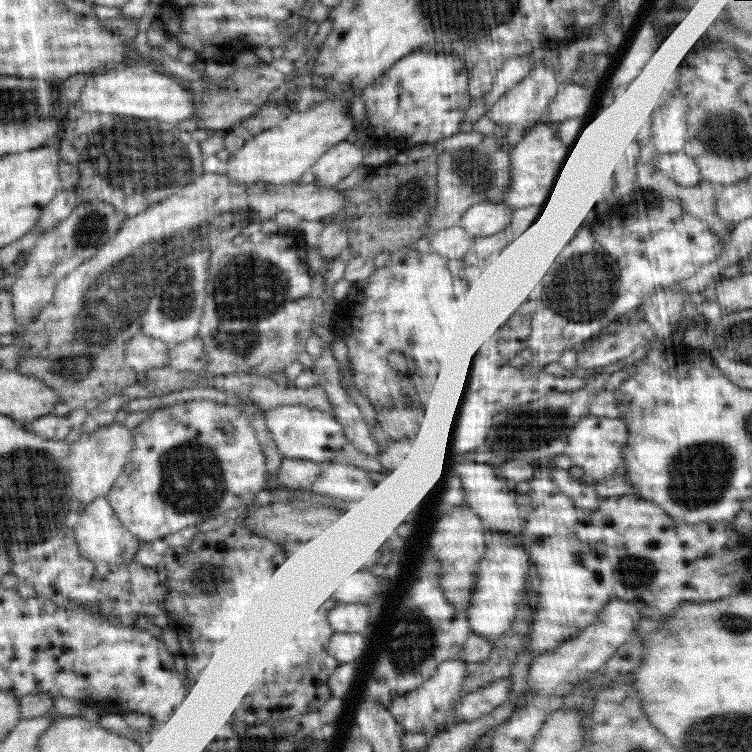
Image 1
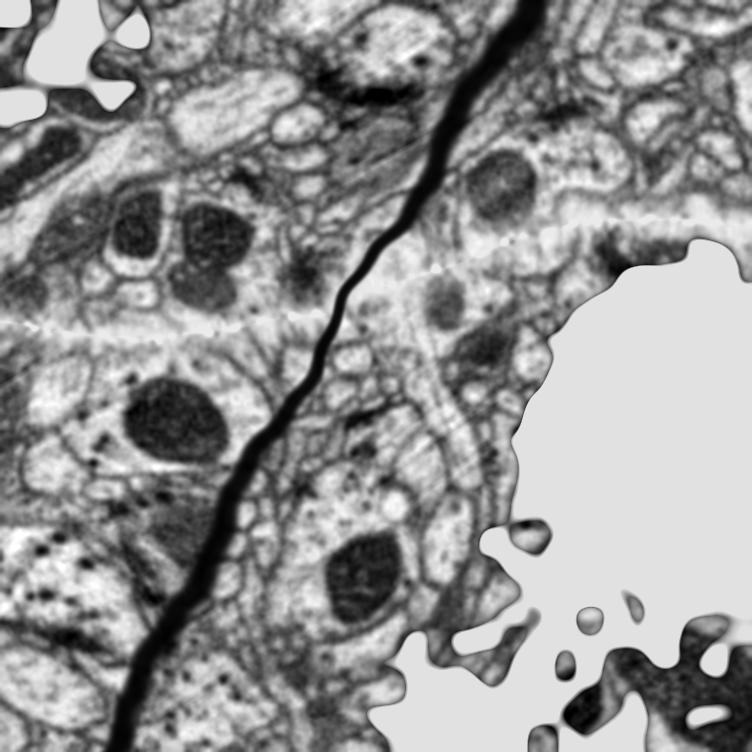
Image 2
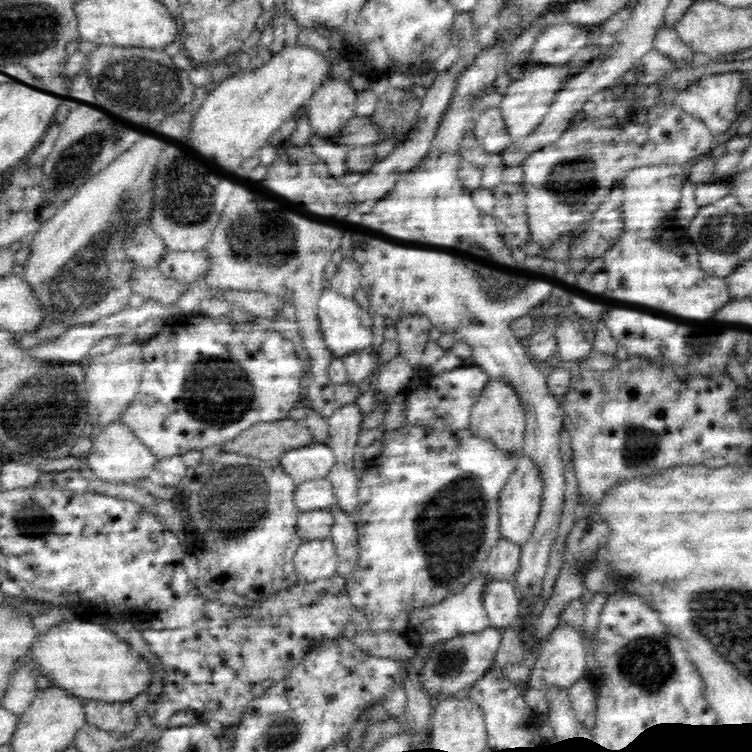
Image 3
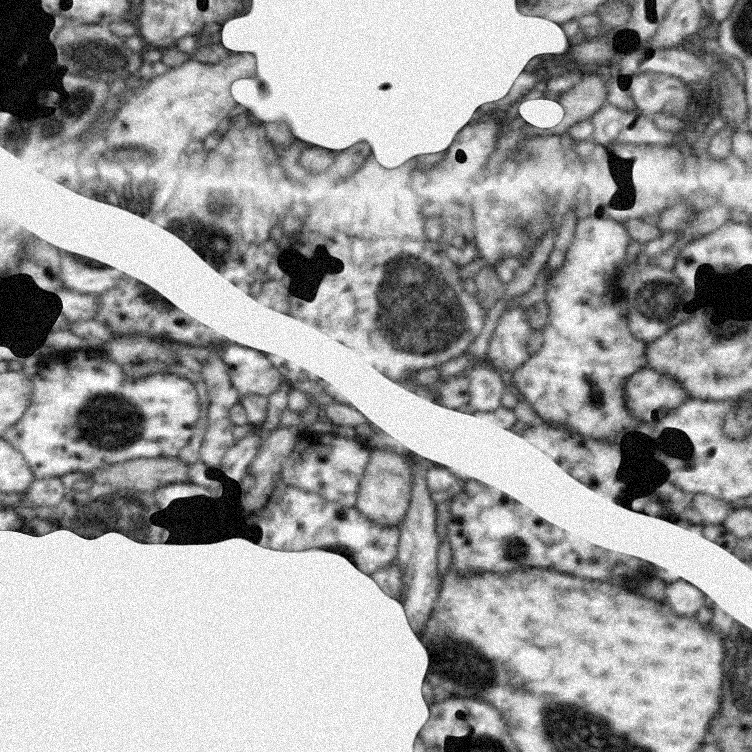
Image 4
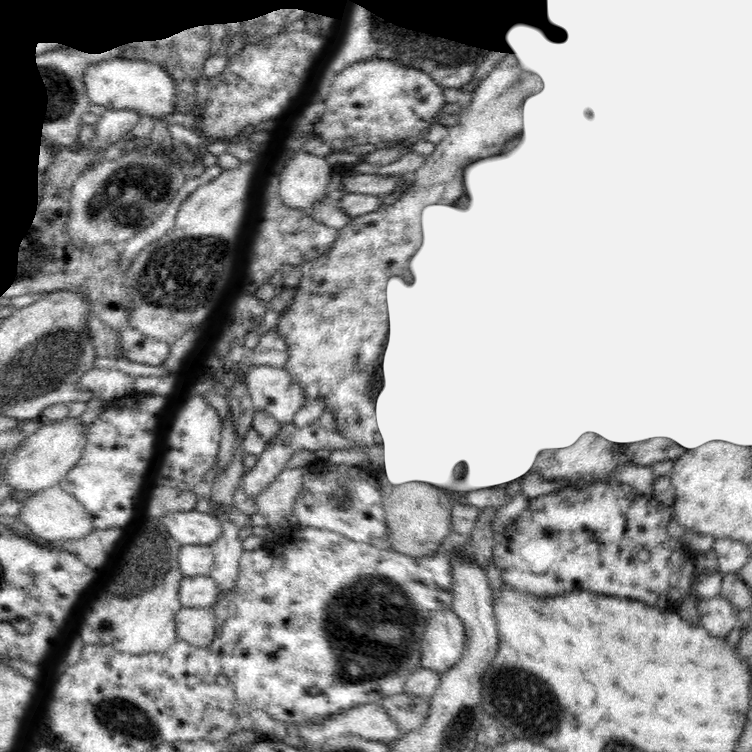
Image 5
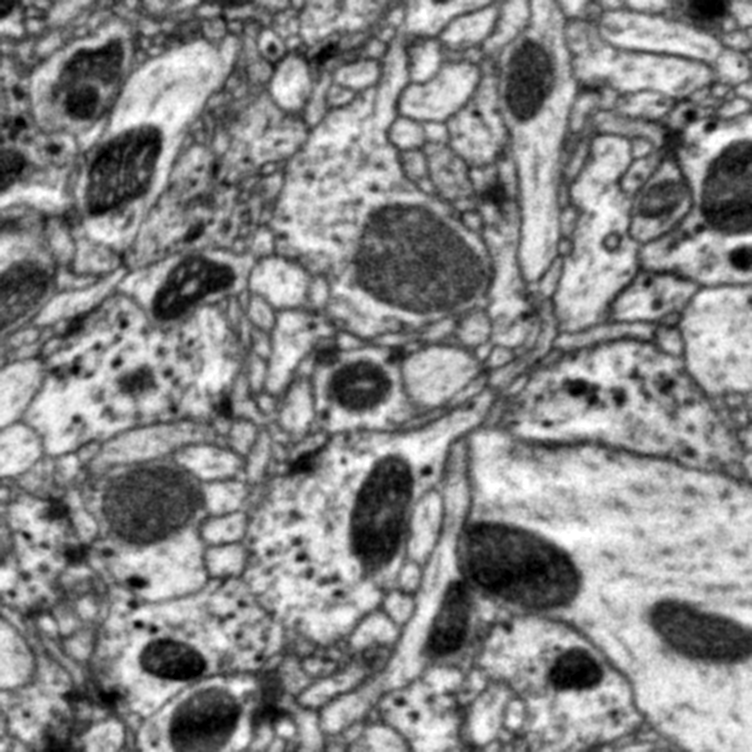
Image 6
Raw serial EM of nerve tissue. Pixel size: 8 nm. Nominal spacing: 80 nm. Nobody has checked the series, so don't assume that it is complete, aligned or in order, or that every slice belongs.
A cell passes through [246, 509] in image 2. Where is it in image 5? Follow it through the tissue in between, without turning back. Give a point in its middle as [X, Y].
[195, 560]

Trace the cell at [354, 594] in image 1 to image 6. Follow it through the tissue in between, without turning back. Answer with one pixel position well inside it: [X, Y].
[209, 463]

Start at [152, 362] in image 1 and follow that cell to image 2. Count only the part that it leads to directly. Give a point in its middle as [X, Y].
[94, 279]

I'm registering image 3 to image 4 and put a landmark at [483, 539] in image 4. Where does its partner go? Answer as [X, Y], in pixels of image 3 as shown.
[606, 436]

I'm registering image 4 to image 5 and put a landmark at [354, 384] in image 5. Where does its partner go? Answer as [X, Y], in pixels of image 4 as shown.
[352, 326]

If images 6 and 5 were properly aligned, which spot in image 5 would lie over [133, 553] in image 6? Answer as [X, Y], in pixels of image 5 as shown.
[109, 605]

